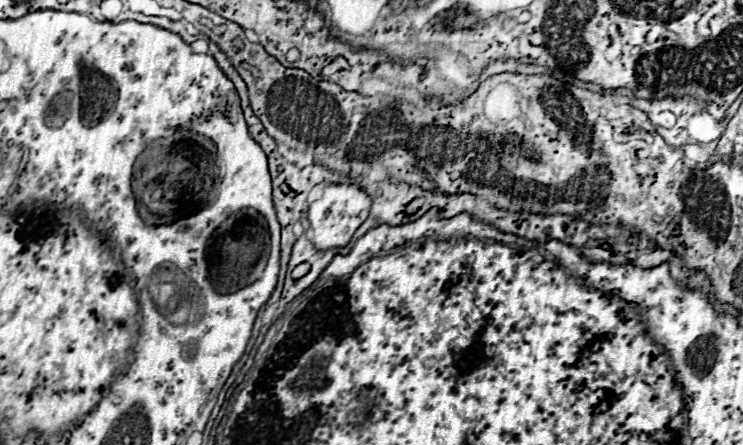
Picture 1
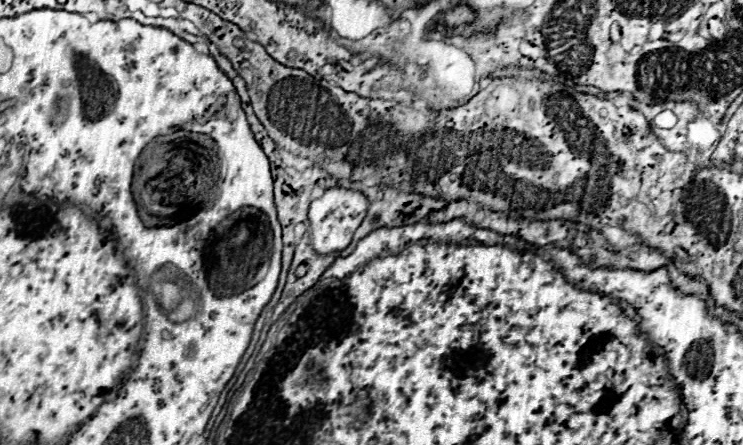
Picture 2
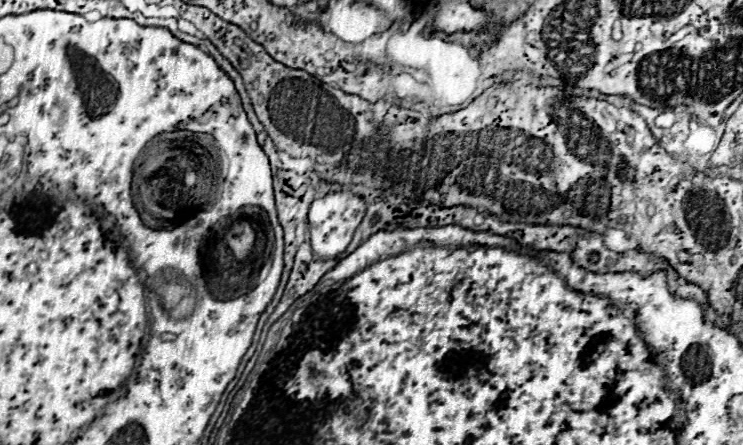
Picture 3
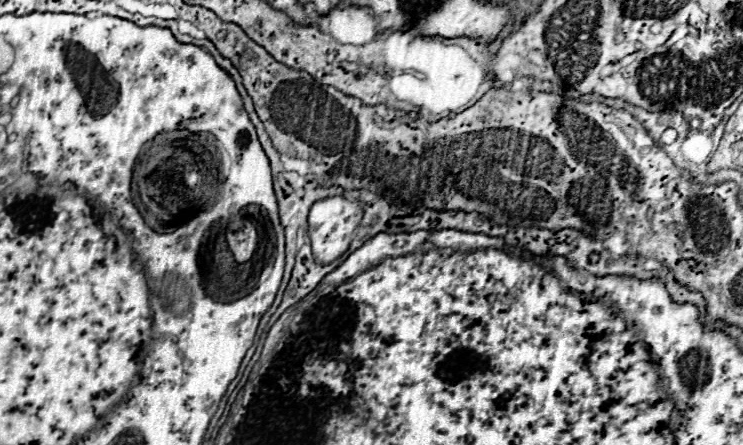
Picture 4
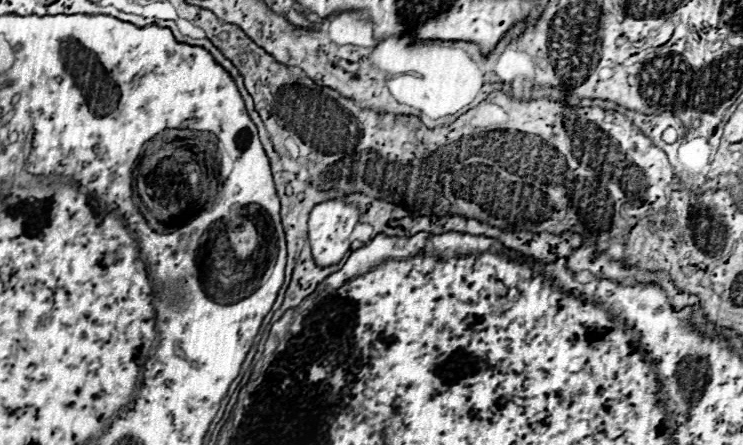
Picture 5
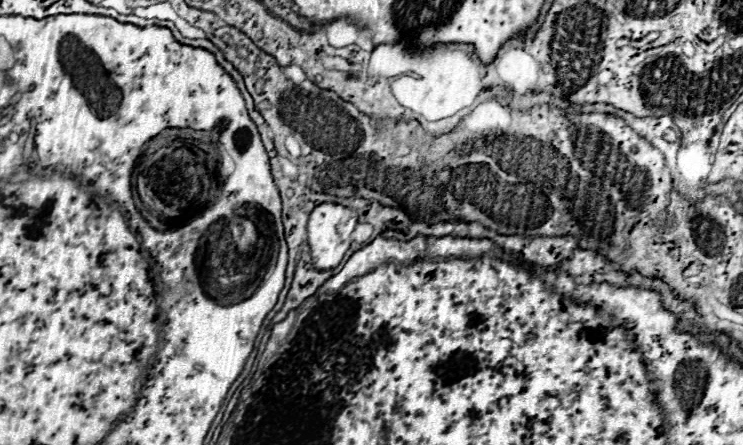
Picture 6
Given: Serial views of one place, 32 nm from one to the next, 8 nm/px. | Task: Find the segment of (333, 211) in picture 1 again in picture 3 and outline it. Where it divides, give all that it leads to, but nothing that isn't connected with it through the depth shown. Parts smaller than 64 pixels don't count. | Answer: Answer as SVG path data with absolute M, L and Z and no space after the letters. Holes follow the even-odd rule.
M334 192L324 196L322 200L314 200L308 212L308 222L310 222L312 250L316 252L316 256L320 256L320 260L330 260L342 254L348 248L356 228L360 226L364 212L366 212L364 200L358 196L348 196L344 192Z

